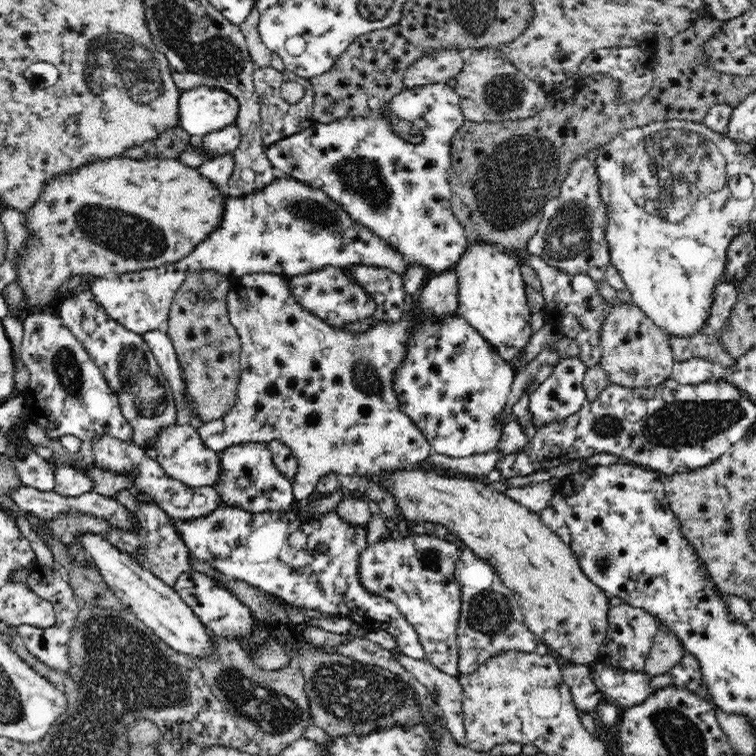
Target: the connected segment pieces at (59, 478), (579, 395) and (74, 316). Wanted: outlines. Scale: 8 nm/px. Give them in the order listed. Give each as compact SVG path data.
M53 463L55 473L54 492L69 497L77 497L94 490L94 481L84 471Z
M578 357L560 359L553 366L552 373L538 385L538 388L530 394L530 411L532 412L532 423L536 427L540 424L546 424L550 421L559 421L569 417L571 414L578 412L581 407L587 402L585 391L583 388L584 375L587 372L587 367Z
M90 289L80 294L64 293L58 312L62 325L82 344L90 359L102 371L108 387L118 396L122 414L131 426L130 441L152 454L156 436L164 428L176 424L176 404L168 379L158 366L151 348L142 335L131 332L108 315Z

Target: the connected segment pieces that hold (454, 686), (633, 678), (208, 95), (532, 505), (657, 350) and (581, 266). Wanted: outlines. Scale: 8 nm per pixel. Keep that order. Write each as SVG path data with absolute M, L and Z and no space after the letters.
M390 651L400 664L409 672L413 672L420 684L430 692L440 716L448 720L448 731L452 732L454 739L460 745L466 745L462 710L463 688L458 676L440 672L426 659L414 660L400 652Z
M599 660L590 664L592 667L592 680L596 681L596 687L604 695L608 695L610 700L616 700L621 707L632 708L636 704L642 704L648 700L648 696L654 692L655 688L650 683L650 676L644 671L638 672L619 672L617 668L605 666Z
M209 86L182 91L179 103L181 127L193 139L234 125L240 110L236 96Z
M549 480L522 487L503 487L503 492L524 508L540 514L541 510L548 506L554 494L554 486Z
M610 302L610 310L603 322L604 326L600 332L601 358L599 364L611 384L628 389L656 388L664 384L665 379L671 378L676 361L671 348L671 340L669 340L670 336L656 326L654 321L648 318L648 315L636 303L616 304L616 302Z
M598 147L588 148L584 156L572 160L558 196L545 204L538 230L524 248L527 254L538 255L546 264L571 275L580 274L593 266L604 269L611 260L608 240L604 236L604 228L608 224L607 208L600 199L600 179L596 175L596 156L600 152Z

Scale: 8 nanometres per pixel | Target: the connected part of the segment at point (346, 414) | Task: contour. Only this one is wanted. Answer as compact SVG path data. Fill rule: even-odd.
M452 269L448 272L440 273L440 276L428 278L428 282L426 282L426 285L422 288L422 293L415 303L414 307L416 307L417 311L413 315L404 312L400 320L380 321L374 328L368 328L368 330L362 332L362 334L352 334L352 332L348 332L345 328L332 326L328 324L327 321L320 319L319 316L314 315L314 313L310 313L308 309L304 309L304 307L300 305L300 302L296 300L296 296L292 295L290 283L288 283L287 278L280 275L262 272L262 274L231 278L230 290L228 290L226 296L228 318L230 318L231 324L235 326L241 341L241 354L239 358L241 373L233 407L229 409L224 416L196 426L198 434L201 436L206 448L216 452L222 452L226 448L236 446L236 444L252 442L269 444L272 440L279 440L281 444L285 444L285 446L292 451L297 461L298 474L296 474L292 480L292 490L294 498L296 498L298 503L304 502L310 494L314 494L320 477L324 476L326 473L336 473L336 476L364 475L367 477L380 475L382 472L383 474L388 474L388 472L412 468L414 465L424 462L428 456L433 454L432 445L428 442L424 431L418 428L418 425L412 421L408 412L404 412L404 410L400 408L400 401L399 398L397 398L395 388L395 379L396 370L404 364L408 356L408 344L413 340L413 335L417 332L418 320L420 320L420 318L423 318L423 320L429 318L429 320L433 320L433 322L440 322L440 320L444 320L446 316L456 316L458 310L457 279Z

